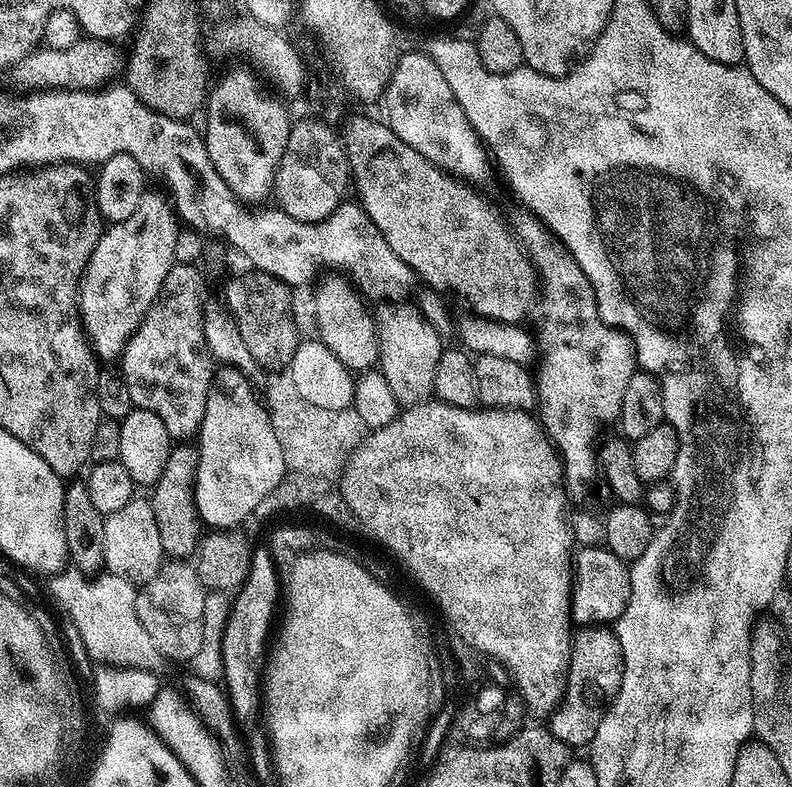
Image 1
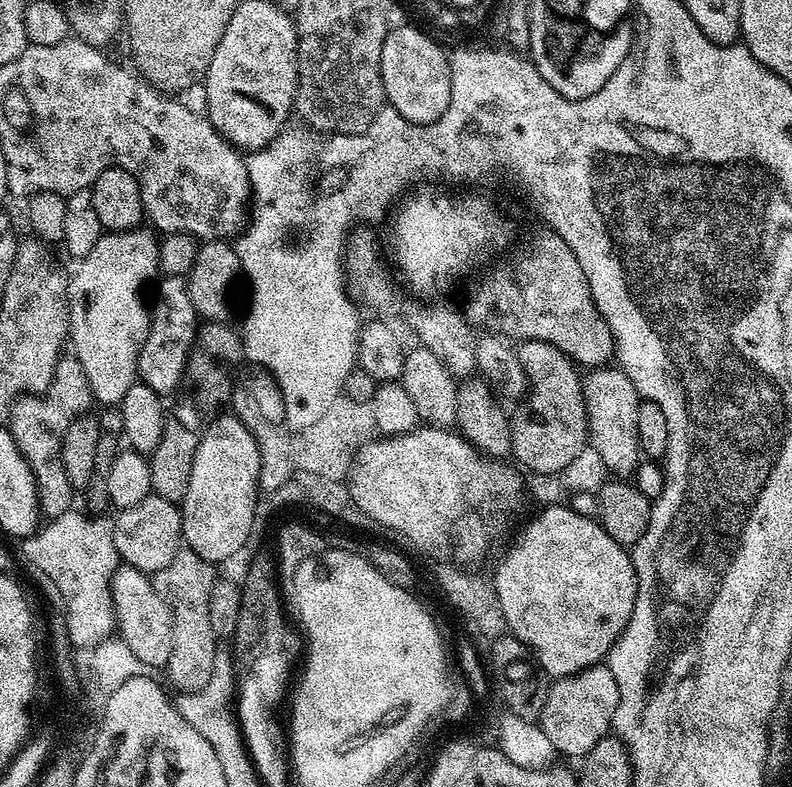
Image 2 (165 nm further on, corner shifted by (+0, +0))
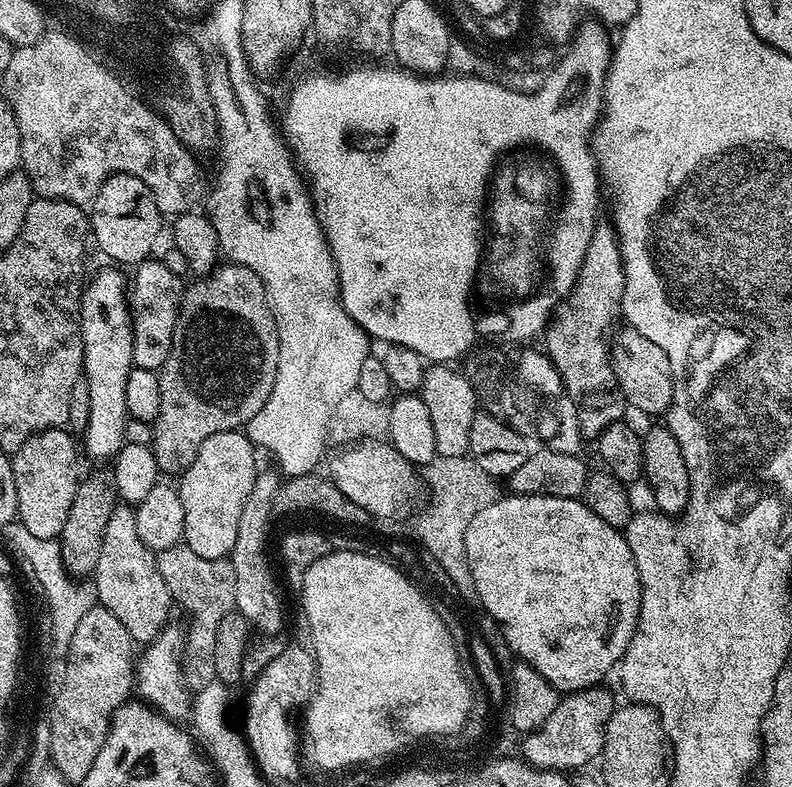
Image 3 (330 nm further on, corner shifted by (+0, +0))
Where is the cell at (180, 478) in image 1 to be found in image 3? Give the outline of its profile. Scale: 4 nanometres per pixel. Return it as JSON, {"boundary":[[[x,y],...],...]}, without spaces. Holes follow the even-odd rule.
{"boundary":[[[224,262],[213,268],[207,276],[197,279],[195,282],[197,284],[189,283],[185,287],[184,294],[180,298],[180,313],[174,330],[174,342],[170,346],[170,358],[166,358],[166,362],[158,373],[162,390],[162,410],[158,410],[158,418],[152,424],[150,447],[161,473],[164,474],[168,474],[168,472],[184,473],[190,466],[190,462],[194,462],[194,458],[198,454],[198,446],[202,446],[202,442],[206,442],[206,438],[210,438],[210,434],[234,432],[247,426],[250,418],[254,418],[262,410],[266,399],[266,386],[271,386],[278,374],[278,354],[280,353],[278,350],[278,326],[274,322],[274,314],[270,310],[266,290],[260,284],[258,274],[254,274],[252,270],[241,264]]]}

